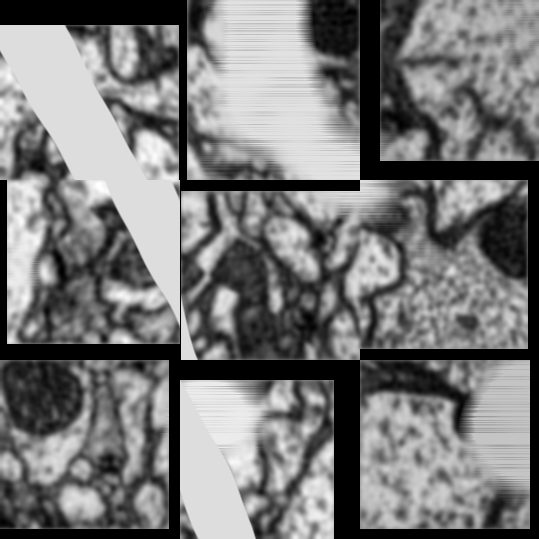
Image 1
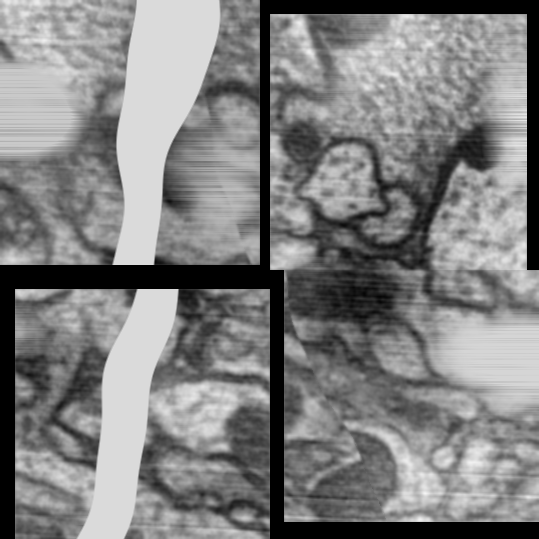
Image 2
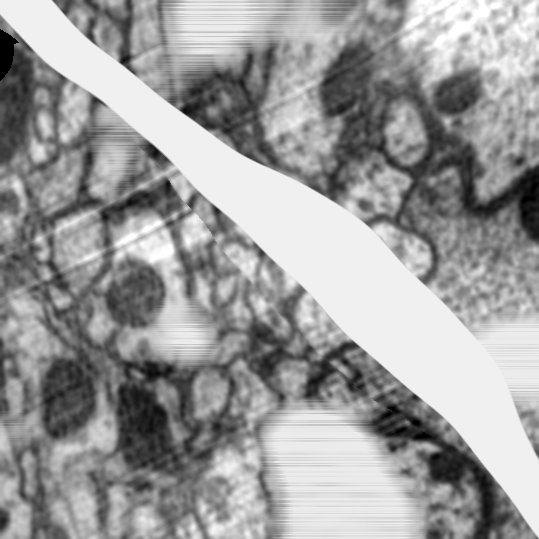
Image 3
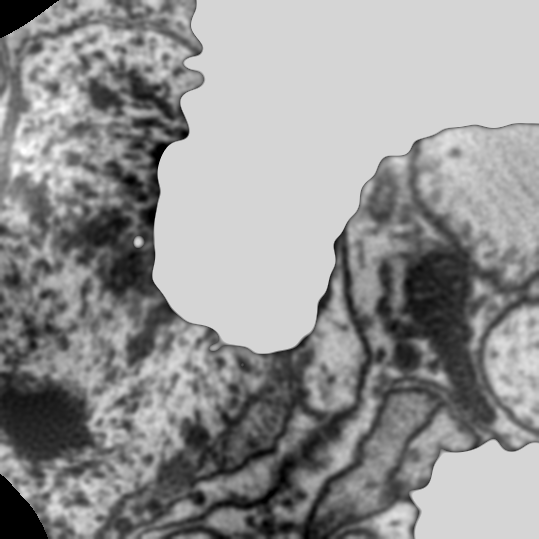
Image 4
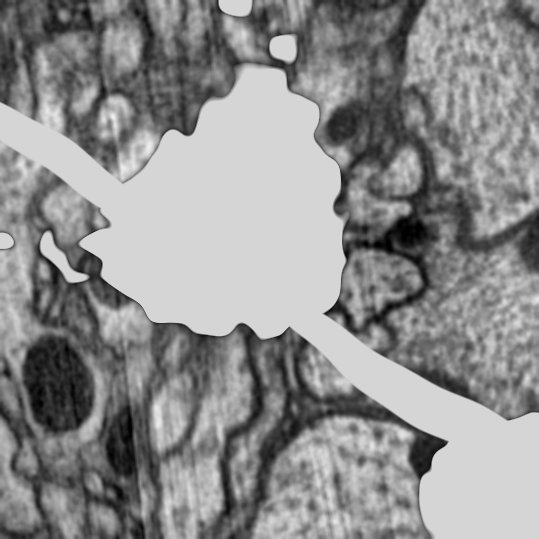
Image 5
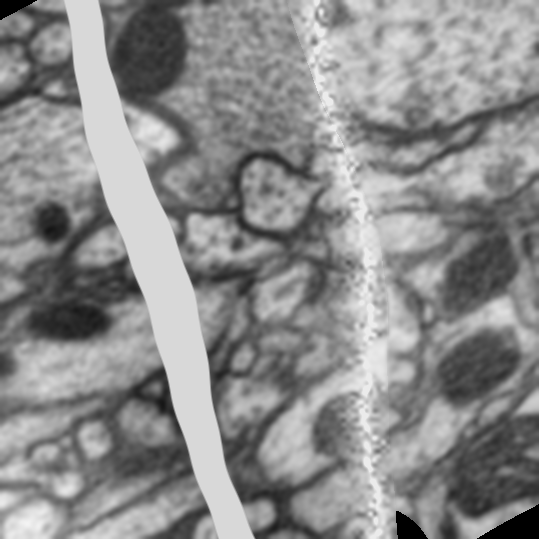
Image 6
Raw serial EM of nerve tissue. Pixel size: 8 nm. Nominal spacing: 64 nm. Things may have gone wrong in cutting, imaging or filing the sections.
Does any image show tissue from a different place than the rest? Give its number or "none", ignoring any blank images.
4

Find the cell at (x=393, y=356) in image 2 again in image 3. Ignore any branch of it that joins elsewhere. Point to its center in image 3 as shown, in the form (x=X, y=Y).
(x=210, y=391)

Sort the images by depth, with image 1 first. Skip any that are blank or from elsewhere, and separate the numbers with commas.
1, 2, 5, 6, 3

